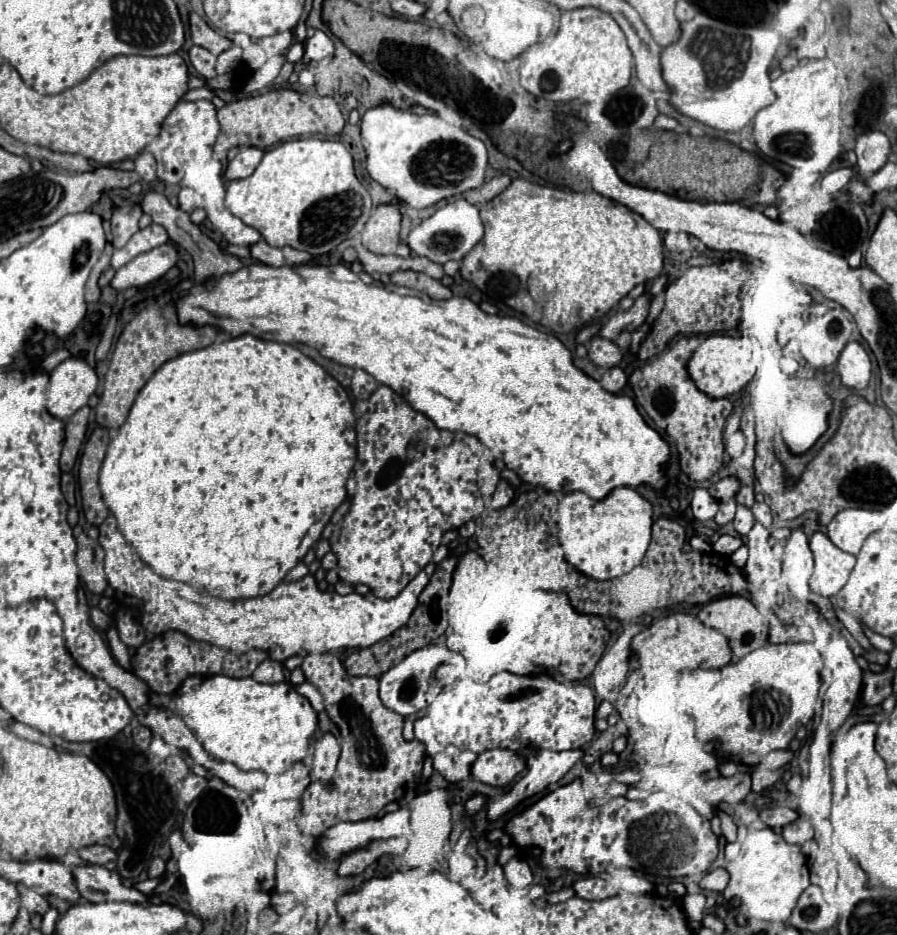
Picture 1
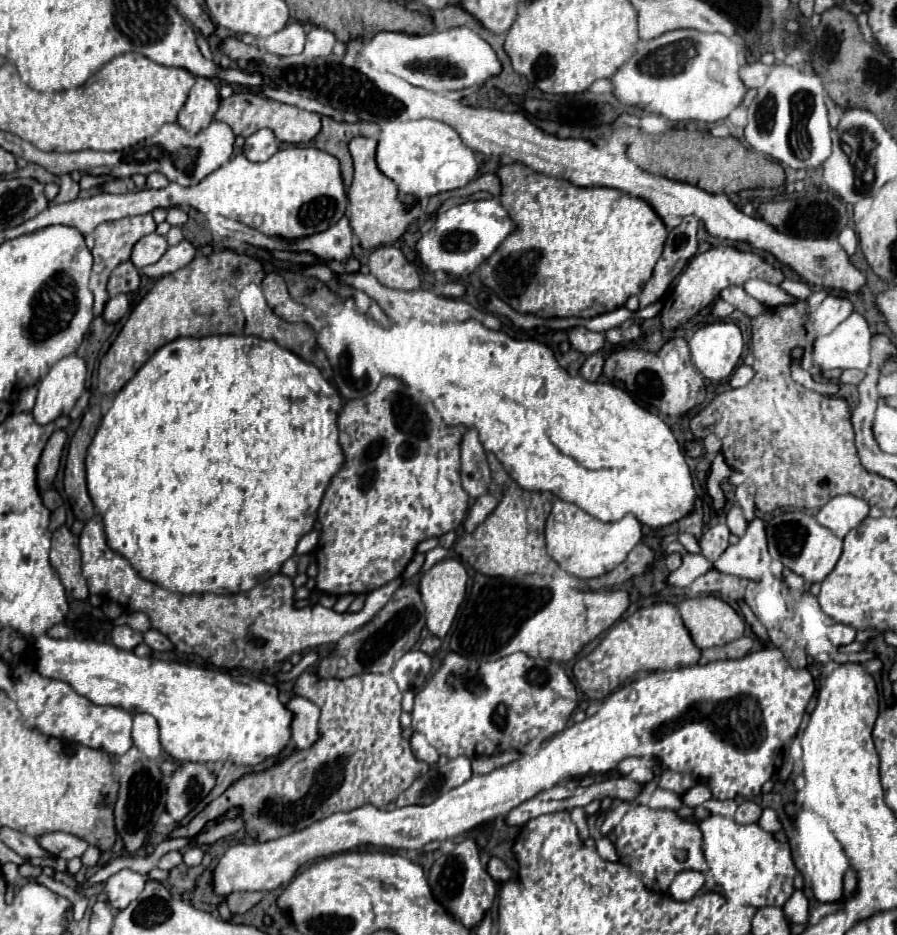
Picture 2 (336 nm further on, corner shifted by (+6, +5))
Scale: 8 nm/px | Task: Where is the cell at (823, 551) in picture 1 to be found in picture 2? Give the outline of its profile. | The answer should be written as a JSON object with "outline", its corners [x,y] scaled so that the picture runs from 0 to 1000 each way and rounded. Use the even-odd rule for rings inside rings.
{"outline":[[[891,545],[862,552],[855,558],[855,580],[857,580],[860,597],[866,599],[866,595],[868,595],[873,605],[884,610],[886,614],[891,614],[900,625],[920,620],[920,616],[931,607],[931,603],[938,595],[938,586],[940,586],[940,580],[933,573],[929,573],[929,569],[924,569],[924,565],[911,560],[911,556],[906,552],[891,548]]]}

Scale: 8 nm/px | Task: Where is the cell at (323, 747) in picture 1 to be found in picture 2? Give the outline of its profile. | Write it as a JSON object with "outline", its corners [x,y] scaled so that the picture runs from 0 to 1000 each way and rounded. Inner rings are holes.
{"outline":[[[327,744],[318,757],[327,761],[324,770],[324,794],[331,800],[347,800],[353,791],[353,774],[356,774],[356,757],[340,747]]]}

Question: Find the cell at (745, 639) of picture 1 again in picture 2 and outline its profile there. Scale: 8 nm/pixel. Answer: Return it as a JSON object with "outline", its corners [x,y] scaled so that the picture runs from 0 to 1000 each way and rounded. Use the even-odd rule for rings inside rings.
{"outline":[[[797,637],[766,640],[757,648],[761,670],[779,695],[813,689],[831,678],[828,661]]]}

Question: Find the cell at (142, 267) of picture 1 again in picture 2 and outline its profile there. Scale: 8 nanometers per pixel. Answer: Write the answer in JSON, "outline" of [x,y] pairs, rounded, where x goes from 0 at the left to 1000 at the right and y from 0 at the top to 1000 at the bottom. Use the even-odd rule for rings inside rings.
{"outline":[[[204,257],[204,259],[200,259],[197,263],[191,263],[191,265],[182,272],[182,276],[179,276],[177,280],[168,282],[166,287],[159,287],[157,291],[164,293],[166,297],[179,297],[179,295],[184,295],[184,293],[191,293],[191,291],[208,284],[215,276],[217,276],[217,265],[215,265],[215,261],[208,259],[208,257]]]}

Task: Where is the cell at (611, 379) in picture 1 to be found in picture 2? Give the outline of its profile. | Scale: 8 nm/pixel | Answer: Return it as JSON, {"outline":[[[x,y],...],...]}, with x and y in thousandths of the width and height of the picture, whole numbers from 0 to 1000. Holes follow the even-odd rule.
{"outline":[[[659,379],[659,381],[654,381],[654,385],[650,387],[645,400],[648,400],[652,406],[657,406],[657,409],[666,409],[666,406],[670,404],[670,398],[672,398],[672,387],[674,387],[674,385],[672,385],[670,379]]]}

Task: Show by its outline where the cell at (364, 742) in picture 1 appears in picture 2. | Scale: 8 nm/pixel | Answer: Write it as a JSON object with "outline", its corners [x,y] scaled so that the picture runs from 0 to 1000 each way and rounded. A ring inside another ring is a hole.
{"outline":[[[340,719],[327,738],[329,744],[347,749],[358,759],[353,794],[342,802],[329,802],[293,826],[271,828],[208,883],[195,886],[191,896],[215,896],[231,879],[244,877],[258,864],[266,864],[275,894],[289,901],[307,898],[373,868],[391,868],[407,860],[429,866],[465,830],[478,824],[474,815],[460,809],[456,794],[447,787],[447,738],[434,723],[400,721],[385,727],[360,727]],[[320,834],[327,834],[331,845],[315,845]]]}

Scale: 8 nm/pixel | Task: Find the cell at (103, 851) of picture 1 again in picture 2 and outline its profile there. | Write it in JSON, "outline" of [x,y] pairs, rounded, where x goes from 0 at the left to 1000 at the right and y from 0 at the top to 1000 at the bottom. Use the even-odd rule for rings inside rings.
{"outline":[[[57,890],[50,894],[41,896],[43,905],[61,916],[68,916],[72,920],[79,920],[84,916],[90,916],[99,903],[95,903],[95,898],[81,894],[81,892],[72,892],[72,890]]]}

